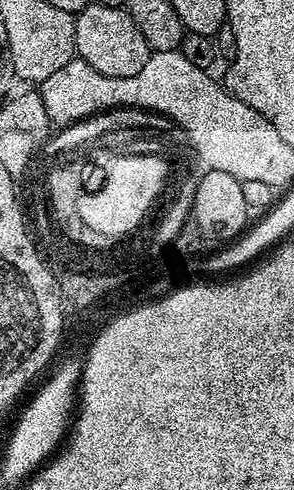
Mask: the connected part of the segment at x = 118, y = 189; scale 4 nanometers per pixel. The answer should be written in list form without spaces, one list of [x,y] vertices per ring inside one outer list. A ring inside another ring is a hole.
[[[134,154],[118,156],[106,168],[106,180],[99,188],[87,191],[79,200],[80,218],[102,235],[126,238],[146,216],[158,195],[163,195],[163,163],[160,156]]]

